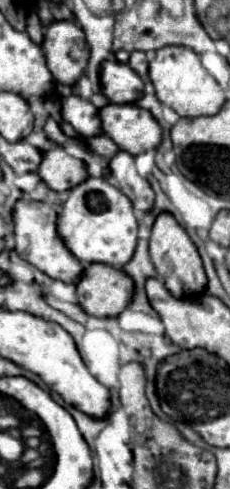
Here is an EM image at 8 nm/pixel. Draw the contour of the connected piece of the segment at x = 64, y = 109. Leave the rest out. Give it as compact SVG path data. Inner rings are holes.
M71 93L59 95L61 95L61 115L67 123L75 127L79 135L103 135L99 109L91 101L85 101Z

